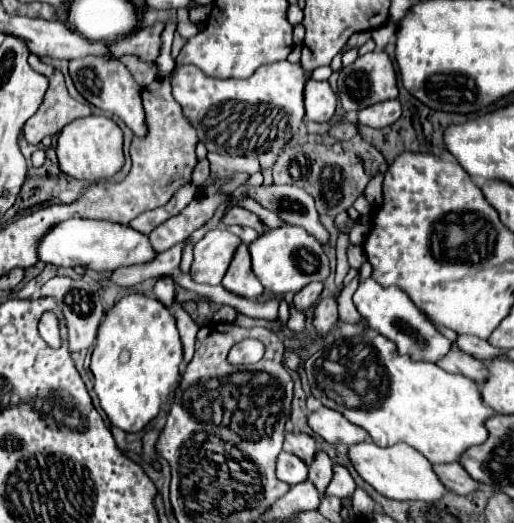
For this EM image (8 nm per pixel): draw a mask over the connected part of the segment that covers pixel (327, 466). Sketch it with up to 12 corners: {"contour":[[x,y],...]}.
{"contour":[[317,450],[309,480],[323,496],[333,476],[333,462],[327,452]]}

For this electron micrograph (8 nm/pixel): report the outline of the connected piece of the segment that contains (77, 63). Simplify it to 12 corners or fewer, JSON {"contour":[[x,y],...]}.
{"contour":[[77,58],[69,74],[93,106],[147,134],[141,86],[117,60]]}

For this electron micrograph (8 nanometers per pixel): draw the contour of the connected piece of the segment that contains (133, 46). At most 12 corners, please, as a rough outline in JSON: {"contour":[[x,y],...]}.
{"contour":[[163,24],[147,26],[109,44],[115,56],[155,60]]}

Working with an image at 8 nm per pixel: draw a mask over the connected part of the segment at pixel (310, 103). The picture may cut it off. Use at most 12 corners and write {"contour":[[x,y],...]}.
{"contour":[[309,80],[305,86],[305,116],[329,122],[337,96],[329,82]]}

